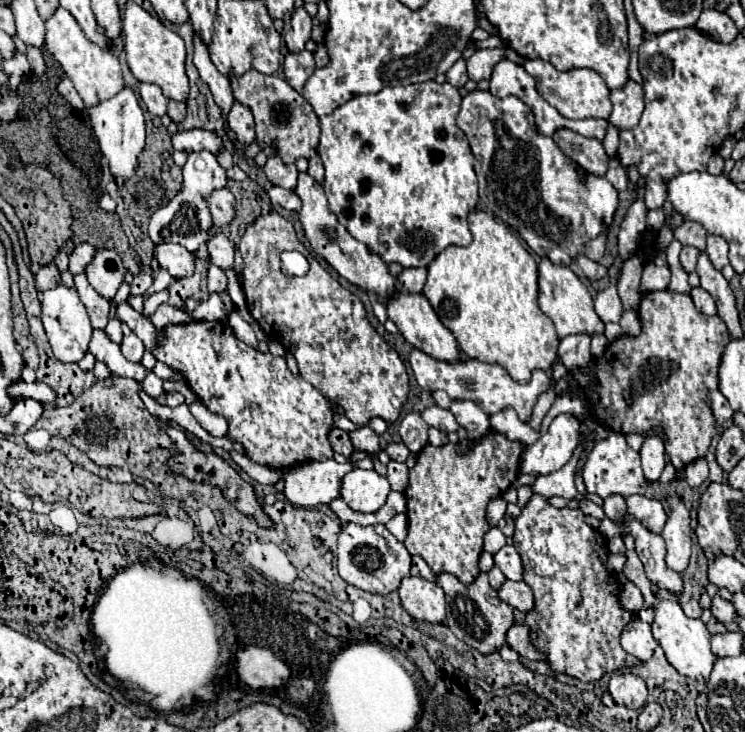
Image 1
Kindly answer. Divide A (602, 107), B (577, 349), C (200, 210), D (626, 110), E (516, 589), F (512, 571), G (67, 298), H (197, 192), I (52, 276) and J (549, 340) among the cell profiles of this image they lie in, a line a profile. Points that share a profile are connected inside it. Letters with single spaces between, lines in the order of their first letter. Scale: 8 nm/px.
A
B
C H
D
E
F
G
I
J

